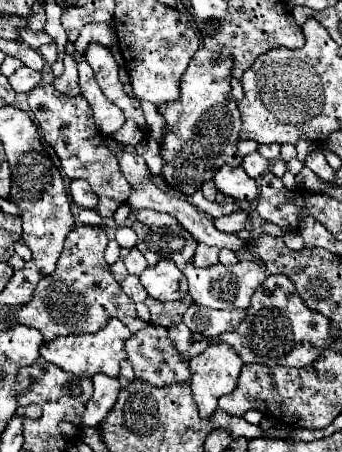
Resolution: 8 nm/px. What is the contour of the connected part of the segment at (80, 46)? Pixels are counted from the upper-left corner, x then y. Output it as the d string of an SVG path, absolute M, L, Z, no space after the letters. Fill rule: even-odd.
M87 23L83 29L81 29L81 35L75 43L75 49L79 53L85 51L85 47L91 43L91 41L97 41L105 47L113 47L115 45L115 31L113 31L113 25L111 23Z

